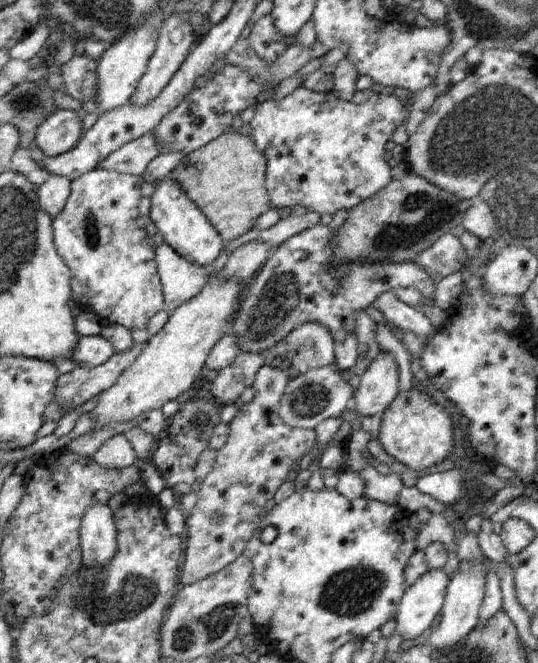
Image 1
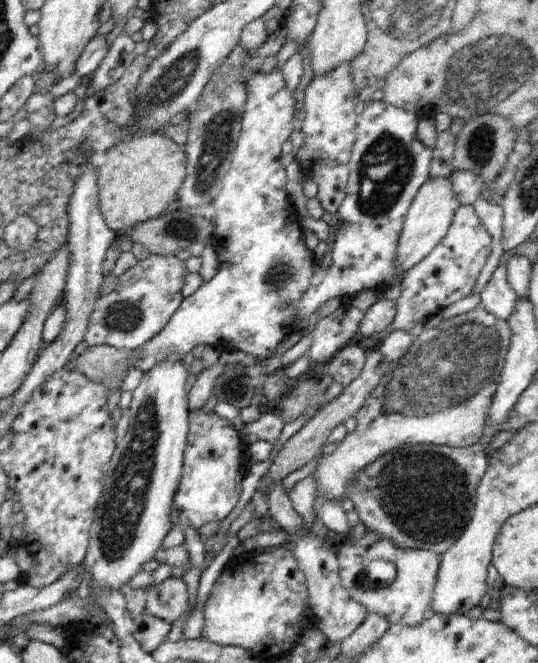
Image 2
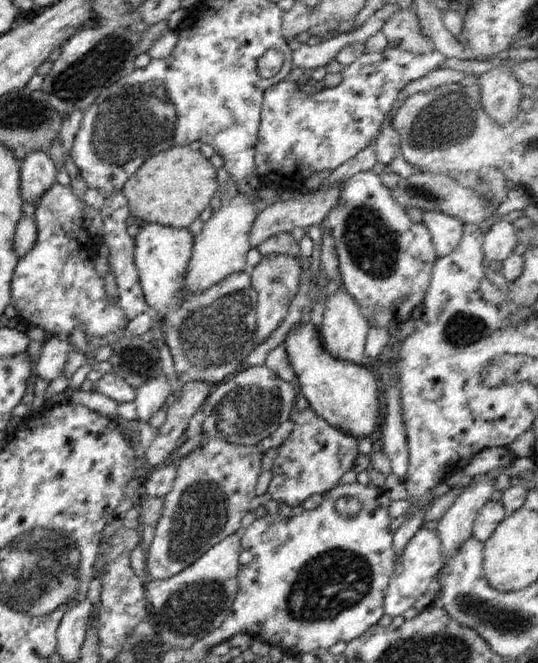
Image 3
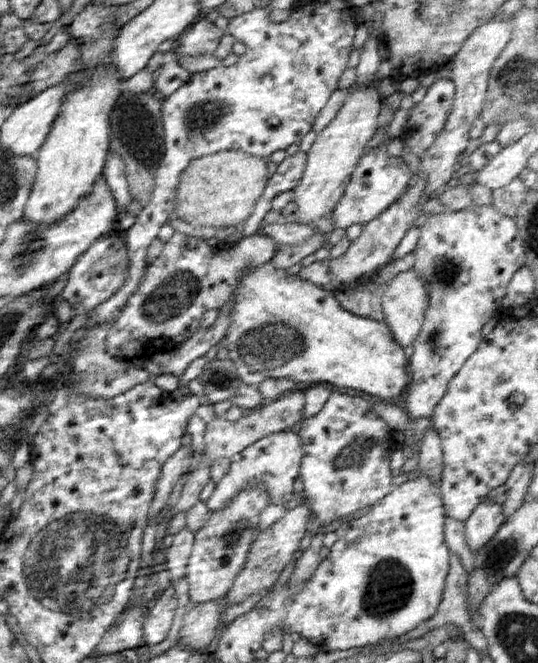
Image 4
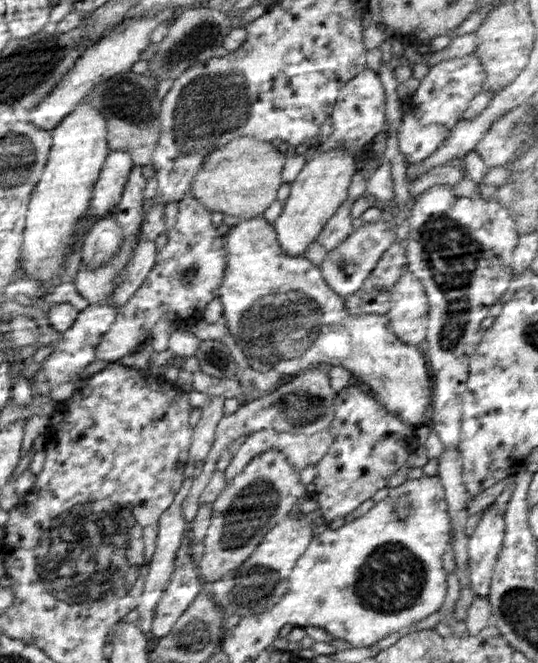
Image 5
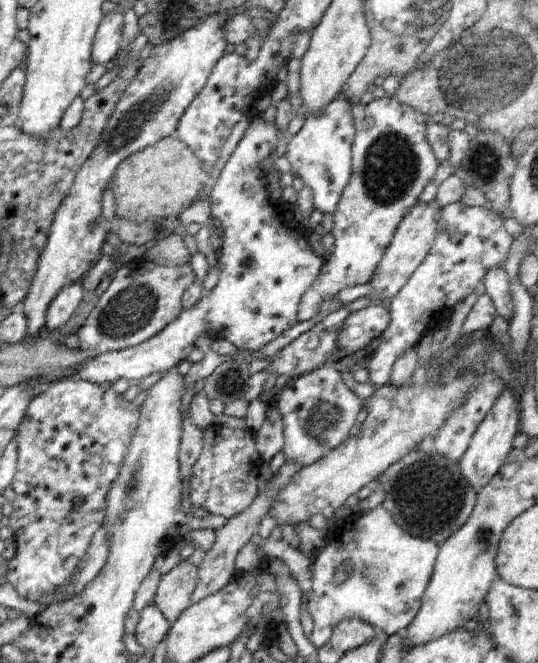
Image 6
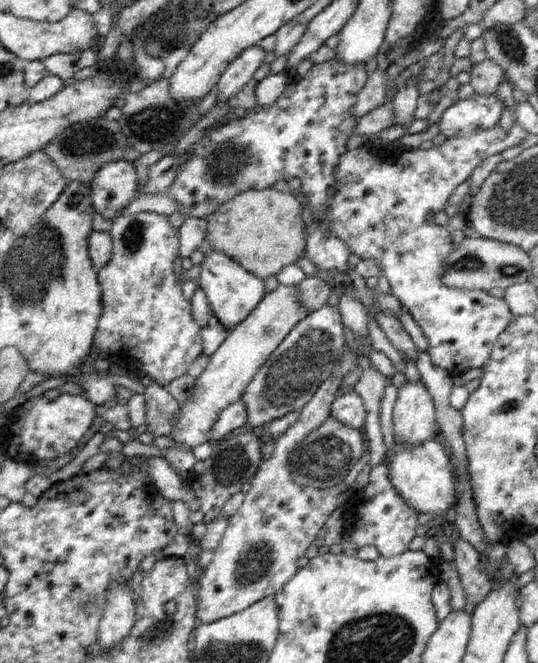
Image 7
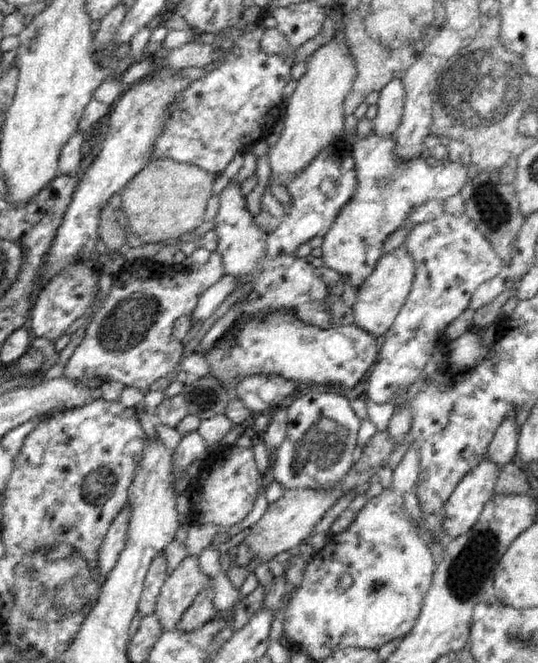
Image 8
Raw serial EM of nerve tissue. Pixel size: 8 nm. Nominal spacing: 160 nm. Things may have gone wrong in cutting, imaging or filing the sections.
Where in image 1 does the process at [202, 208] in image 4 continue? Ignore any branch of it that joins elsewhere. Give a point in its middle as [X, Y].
[226, 179]

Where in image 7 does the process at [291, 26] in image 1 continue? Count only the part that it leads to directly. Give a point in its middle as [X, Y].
[359, 41]

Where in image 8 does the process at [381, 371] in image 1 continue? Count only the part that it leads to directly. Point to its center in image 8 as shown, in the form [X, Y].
[380, 299]

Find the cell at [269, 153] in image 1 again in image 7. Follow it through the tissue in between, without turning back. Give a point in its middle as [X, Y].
[381, 203]

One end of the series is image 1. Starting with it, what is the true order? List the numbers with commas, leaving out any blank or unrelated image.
1, 7, 3, 5, 4, 8, 6, 2

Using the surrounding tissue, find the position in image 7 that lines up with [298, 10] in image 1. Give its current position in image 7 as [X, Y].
[351, 64]

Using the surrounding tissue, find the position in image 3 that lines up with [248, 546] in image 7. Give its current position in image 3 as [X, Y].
[197, 500]

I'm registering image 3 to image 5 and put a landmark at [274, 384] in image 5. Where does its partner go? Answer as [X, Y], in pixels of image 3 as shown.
[209, 393]

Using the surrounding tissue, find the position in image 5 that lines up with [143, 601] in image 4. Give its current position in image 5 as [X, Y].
[156, 589]

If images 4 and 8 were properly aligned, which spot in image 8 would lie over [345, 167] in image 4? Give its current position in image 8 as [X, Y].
[305, 177]

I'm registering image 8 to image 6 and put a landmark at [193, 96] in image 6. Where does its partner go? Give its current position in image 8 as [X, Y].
[185, 116]

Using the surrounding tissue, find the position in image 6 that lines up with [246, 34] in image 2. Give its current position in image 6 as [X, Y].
[246, 34]

